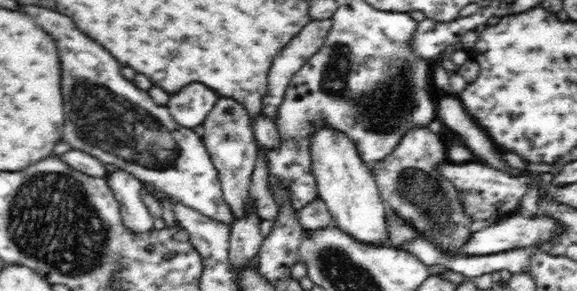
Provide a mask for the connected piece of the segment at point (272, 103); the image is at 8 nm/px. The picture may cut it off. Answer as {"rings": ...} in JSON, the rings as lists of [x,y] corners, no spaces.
{"rings":[[[332,19],[309,22],[273,60],[269,70],[269,86],[262,100],[262,114],[271,118],[271,121],[277,122],[277,110],[291,78],[319,51],[331,28]]]}

